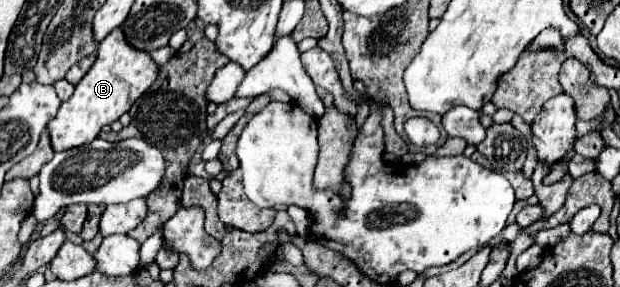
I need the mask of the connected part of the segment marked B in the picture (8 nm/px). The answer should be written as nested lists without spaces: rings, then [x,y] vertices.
[[[114,28],[100,42],[98,58],[92,70],[88,70],[88,74],[76,84],[74,94],[66,102],[62,102],[58,116],[50,120],[48,130],[52,148],[60,152],[92,142],[102,126],[108,126],[110,122],[118,120],[124,112],[130,110],[134,100],[154,84],[158,72],[160,66],[152,60],[152,56],[148,52],[130,46],[126,42],[122,28]]]

